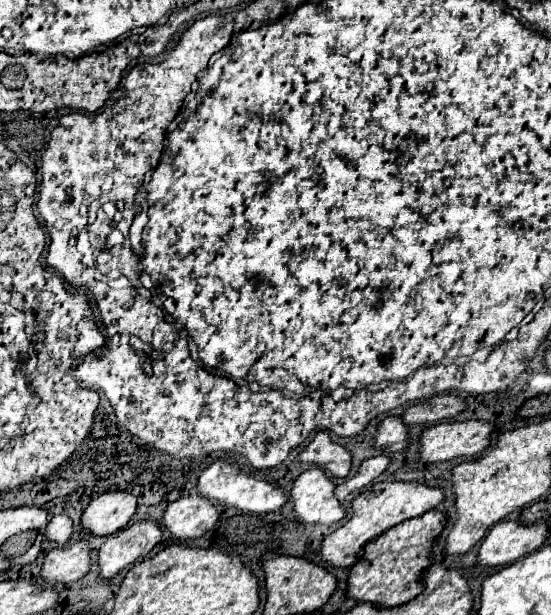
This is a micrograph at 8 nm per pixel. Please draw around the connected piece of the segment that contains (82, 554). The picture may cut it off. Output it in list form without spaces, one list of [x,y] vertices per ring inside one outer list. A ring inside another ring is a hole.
[[[74,542],[70,548],[56,548],[48,552],[44,560],[42,578],[50,584],[76,582],[90,572],[90,554],[92,548],[88,542]]]

